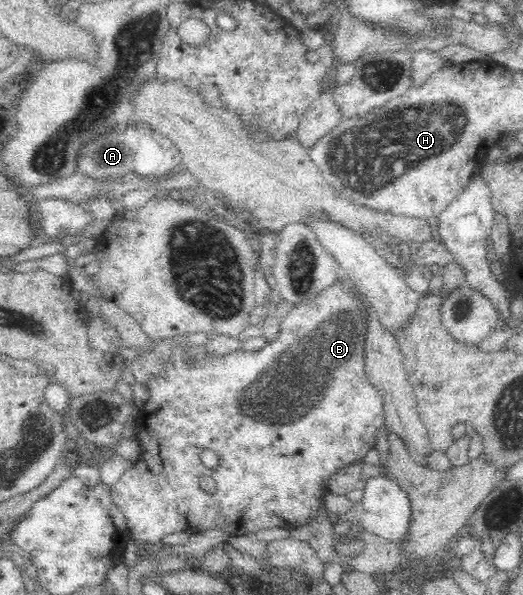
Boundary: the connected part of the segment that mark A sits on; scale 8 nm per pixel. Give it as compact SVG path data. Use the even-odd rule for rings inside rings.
M138 124L138 126L124 126L124 132L104 132L100 138L94 138L92 142L88 142L80 154L78 154L78 166L76 171L86 173L94 179L110 179L114 180L123 177L126 173L140 174L142 177L162 177L169 174L174 166L178 166L182 162L178 147L163 133L154 132L150 126Z

